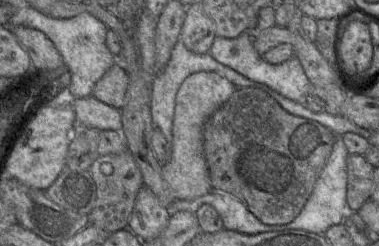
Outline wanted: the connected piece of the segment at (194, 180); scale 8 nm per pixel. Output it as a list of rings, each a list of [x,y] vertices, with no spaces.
[[[211,71],[189,75],[178,89],[172,126],[172,150],[168,160],[162,163],[162,175],[176,200],[196,199],[213,189],[204,155],[203,127],[207,119],[231,97],[235,89],[227,78]]]

